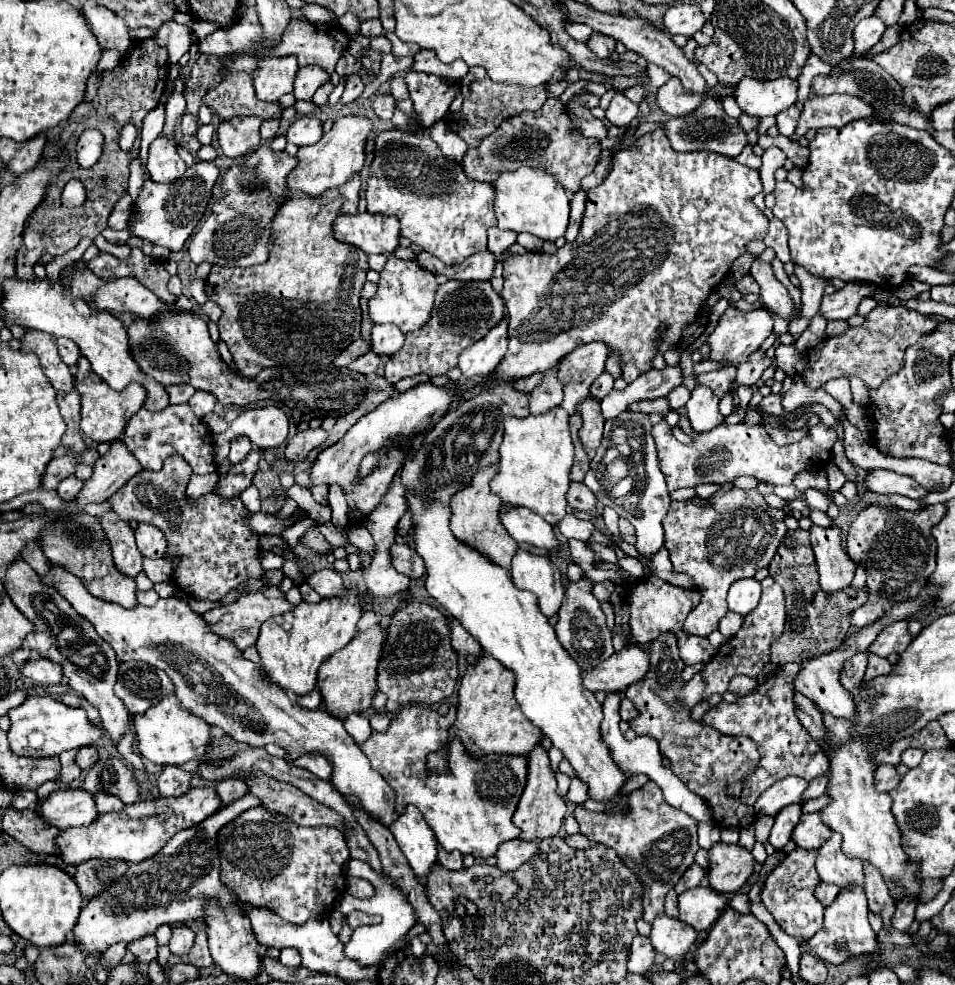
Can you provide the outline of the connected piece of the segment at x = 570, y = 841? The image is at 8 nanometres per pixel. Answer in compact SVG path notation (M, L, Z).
M572 834L572 836L566 836L564 842L570 846L570 848L576 848L576 850L586 850L590 848L590 840L586 840L586 836L580 836L580 834Z

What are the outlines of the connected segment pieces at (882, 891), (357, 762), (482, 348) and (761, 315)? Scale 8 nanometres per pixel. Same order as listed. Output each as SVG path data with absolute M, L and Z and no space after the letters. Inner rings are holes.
M864 862L864 892L868 896L868 906L872 912L884 918L884 928L890 928L890 918L894 914L894 900L890 898L890 890L880 874L870 862Z
M52 562L40 580L44 586L54 588L66 598L80 616L92 622L96 632L116 650L118 660L142 660L164 670L174 682L174 694L184 710L200 716L210 726L220 726L234 740L256 748L278 744L290 754L290 758L308 752L324 754L334 764L330 782L342 796L358 796L362 806L372 816L380 818L384 826L390 826L398 818L394 812L394 790L378 772L372 772L366 754L344 730L342 720L330 716L322 708L314 712L304 710L296 702L290 702L290 696L276 684L264 684L258 666L248 662L230 640L214 636L214 632L202 624L202 616L186 602L172 596L168 600L158 600L154 606L122 608L94 598L78 576Z
M502 318L502 324L494 326L490 334L472 344L460 354L458 368L466 378L484 378L494 372L508 348L508 318Z
M728 306L728 310L722 314L716 330L706 338L706 344L710 346L710 360L726 364L726 366L738 366L752 352L756 352L762 342L772 334L772 316L768 314L766 308L754 310L754 312L740 312L734 306Z

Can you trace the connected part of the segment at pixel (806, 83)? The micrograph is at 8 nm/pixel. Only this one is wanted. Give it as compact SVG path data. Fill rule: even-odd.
M810 54L806 66L802 68L802 74L798 76L798 82L800 82L800 88L798 88L798 100L802 102L802 100L808 98L808 94L810 94L810 84L812 84L812 80L814 80L814 76L820 76L820 74L826 76L826 74L830 74L830 72L832 72L832 66L828 66L826 62L818 60L818 56Z

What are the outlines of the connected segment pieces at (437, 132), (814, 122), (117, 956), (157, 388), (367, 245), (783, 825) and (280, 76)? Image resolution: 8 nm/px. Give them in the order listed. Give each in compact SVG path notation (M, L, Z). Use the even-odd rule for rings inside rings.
M438 122L430 130L430 138L440 146L440 150L442 150L442 154L444 154L446 160L462 164L468 146L466 146L466 142L458 134L454 134L450 128L446 128L444 122Z
M846 94L810 96L802 106L798 126L790 140L798 142L810 128L842 128L844 124L858 118L872 118L872 108L860 98L852 98Z
M120 942L120 944L110 946L110 948L100 956L100 962L102 962L104 968L114 968L114 966L118 966L118 964L122 962L124 954L126 954L126 944Z
M146 378L142 382L142 386L148 392L148 398L146 398L146 404L144 404L146 410L162 410L162 408L168 406L168 394L166 394L166 390L164 390L162 384Z
M354 214L334 222L334 236L366 254L392 254L400 240L400 222L394 216Z
M790 804L786 808L782 808L782 812L778 812L778 816L774 818L774 828L770 832L770 838L768 842L780 850L784 848L788 842L790 842L790 836L792 836L792 830L794 826L800 822L800 816L802 816L802 806L800 804Z
M294 56L262 60L254 70L254 88L256 96L266 102L278 102L282 94L292 92L292 82L298 72L298 62Z

